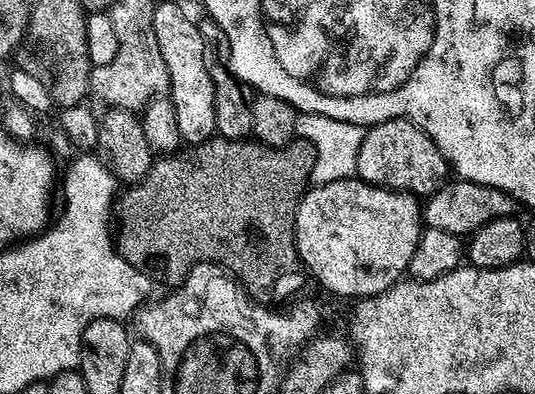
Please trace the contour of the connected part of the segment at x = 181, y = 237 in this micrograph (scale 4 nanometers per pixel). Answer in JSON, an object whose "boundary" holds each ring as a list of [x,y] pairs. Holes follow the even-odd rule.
{"boundary":[[[216,135],[214,138],[201,142],[200,144],[188,147],[186,150],[172,151],[170,154],[163,154],[152,163],[150,170],[143,176],[143,179],[134,185],[135,188],[131,192],[131,205],[128,206],[128,216],[124,218],[123,225],[118,225],[117,228],[117,247],[119,252],[124,256],[130,264],[137,270],[147,273],[152,281],[159,282],[159,280],[175,280],[174,282],[181,282],[191,271],[194,264],[202,262],[214,262],[222,266],[242,287],[245,289],[250,299],[268,306],[279,306],[286,296],[291,296],[295,292],[295,288],[291,284],[279,284],[278,272],[283,272],[287,268],[287,263],[290,262],[291,256],[296,255],[295,238],[293,229],[295,226],[295,211],[298,210],[299,204],[303,201],[303,194],[305,191],[305,176],[298,172],[295,168],[279,168],[283,164],[283,160],[287,160],[296,152],[299,156],[304,156],[307,162],[315,159],[315,151],[308,140],[300,140],[298,138],[290,140],[285,146],[280,148],[271,148],[267,144],[260,144],[254,139],[248,138],[246,140],[227,140],[221,135]],[[266,212],[271,212],[271,253],[268,254],[267,260],[259,252],[254,252],[251,248],[246,248],[243,245],[243,236],[239,231],[242,230],[243,224],[247,224],[250,220],[255,220],[258,216],[263,216]]]}

